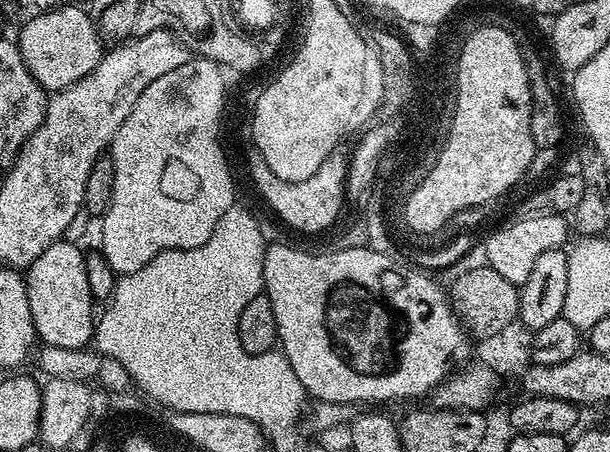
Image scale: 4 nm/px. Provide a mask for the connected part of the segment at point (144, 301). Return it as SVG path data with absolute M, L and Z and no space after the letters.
M236 203L229 211L225 211L225 215L221 215L221 223L217 223L215 233L208 241L201 243L201 247L170 249L164 253L158 253L148 265L141 267L141 271L120 276L115 282L115 290L110 302L104 308L108 309L104 313L102 310L98 318L93 334L93 345L100 354L121 363L130 380L140 390L144 387L153 387L153 391L159 391L160 401L179 406L179 409L226 410L231 413L244 413L246 417L258 418L264 433L273 431L277 435L283 435L286 429L293 428L298 421L300 424L301 414L305 409L305 394L301 379L293 375L293 367L287 362L282 352L250 353L245 351L245 347L241 347L241 339L237 335L237 323L241 319L241 311L245 311L245 307L249 304L249 299L263 292L263 254L265 252L265 234L260 225L260 218L255 213L253 215L249 210L242 209L241 205Z

